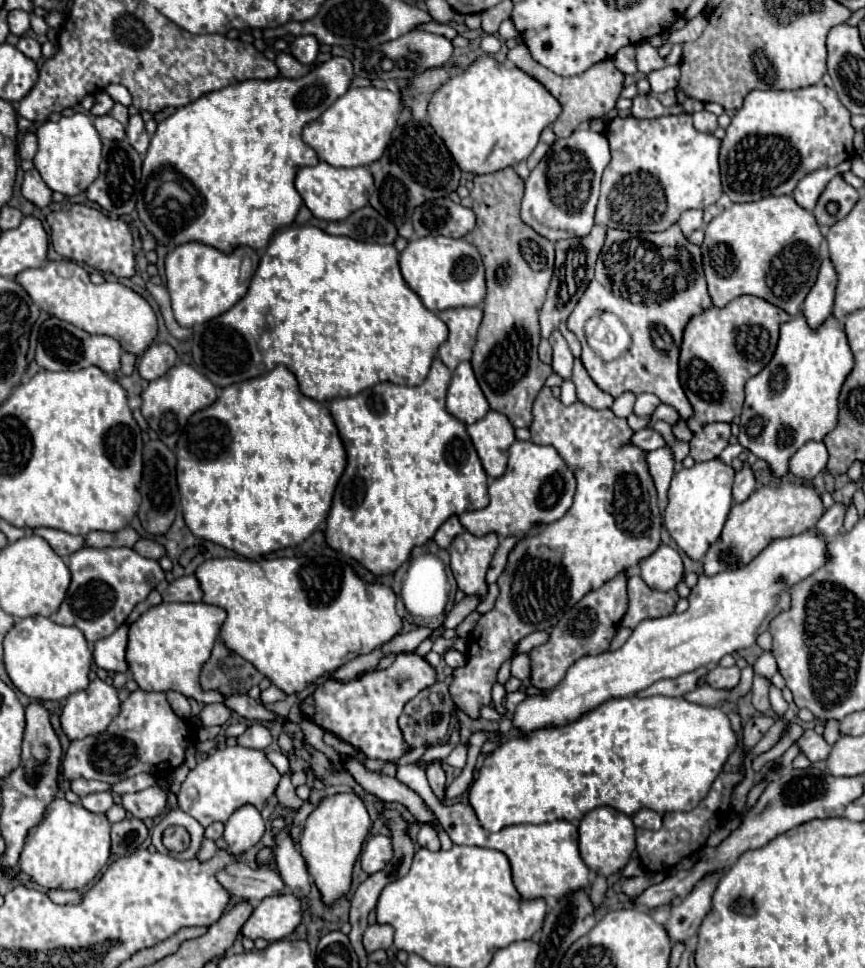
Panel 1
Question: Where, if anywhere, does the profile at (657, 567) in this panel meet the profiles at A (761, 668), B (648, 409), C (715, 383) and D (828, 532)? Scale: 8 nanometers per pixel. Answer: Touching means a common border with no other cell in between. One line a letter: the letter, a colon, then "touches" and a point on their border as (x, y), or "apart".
A: apart
B: apart
C: apart
D: apart

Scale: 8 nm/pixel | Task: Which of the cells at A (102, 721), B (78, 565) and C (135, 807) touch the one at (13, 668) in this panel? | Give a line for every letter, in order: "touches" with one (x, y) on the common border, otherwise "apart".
A: touches (76, 691)
B: touches (75, 627)
C: apart

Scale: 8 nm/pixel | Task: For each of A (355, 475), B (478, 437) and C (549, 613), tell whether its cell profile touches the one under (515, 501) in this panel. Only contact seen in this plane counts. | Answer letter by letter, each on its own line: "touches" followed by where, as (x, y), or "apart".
A: touches (482, 507)
B: touches (507, 462)
C: touches (574, 487)

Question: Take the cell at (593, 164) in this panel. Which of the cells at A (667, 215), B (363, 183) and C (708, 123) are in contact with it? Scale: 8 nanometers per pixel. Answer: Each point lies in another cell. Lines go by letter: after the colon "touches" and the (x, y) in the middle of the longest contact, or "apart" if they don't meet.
A: touches (602, 175)
B: apart
C: apart

